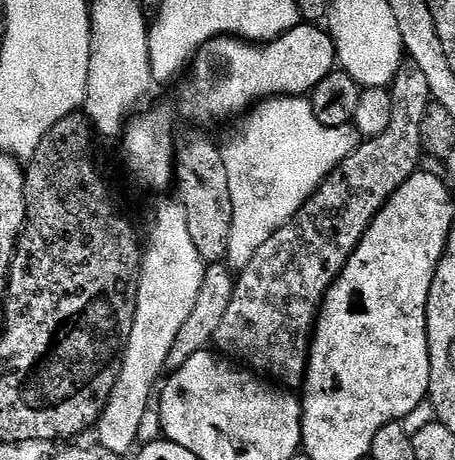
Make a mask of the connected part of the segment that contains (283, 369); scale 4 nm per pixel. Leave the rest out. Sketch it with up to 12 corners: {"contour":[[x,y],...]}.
{"contour":[[402,61],[364,139],[236,275],[212,345],[297,388],[321,302],[424,151]]}

